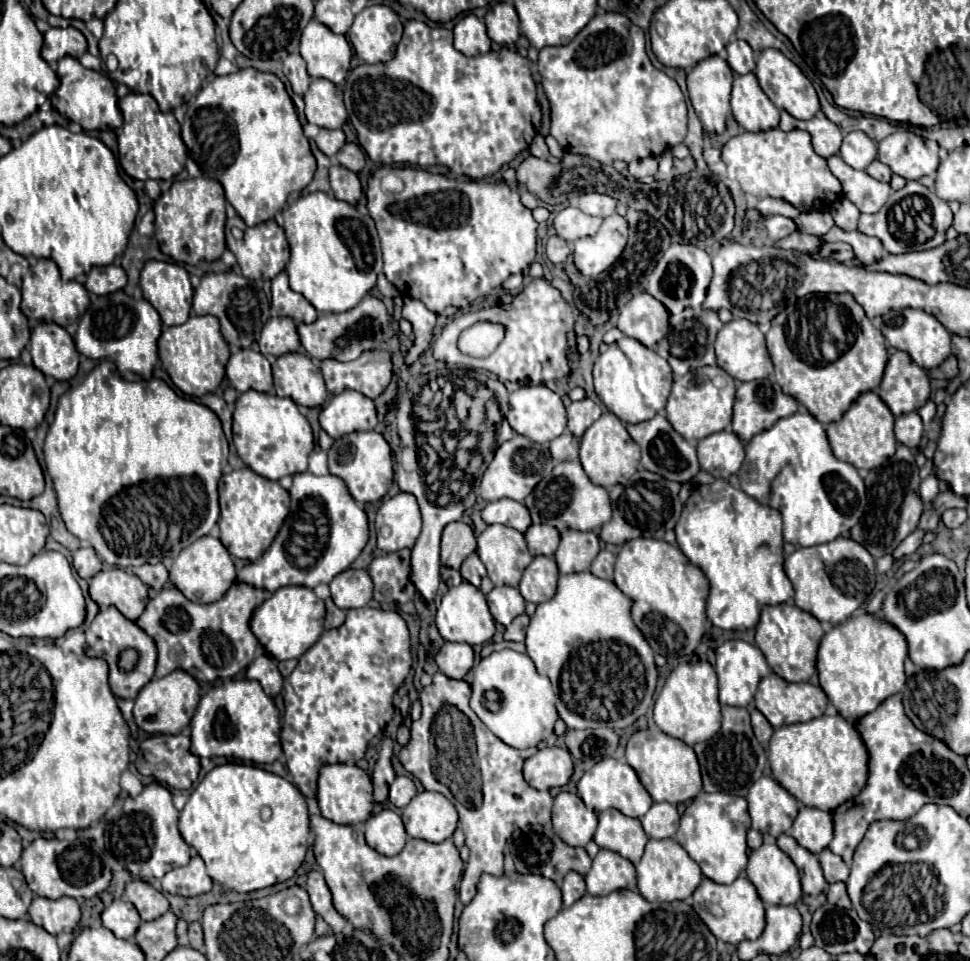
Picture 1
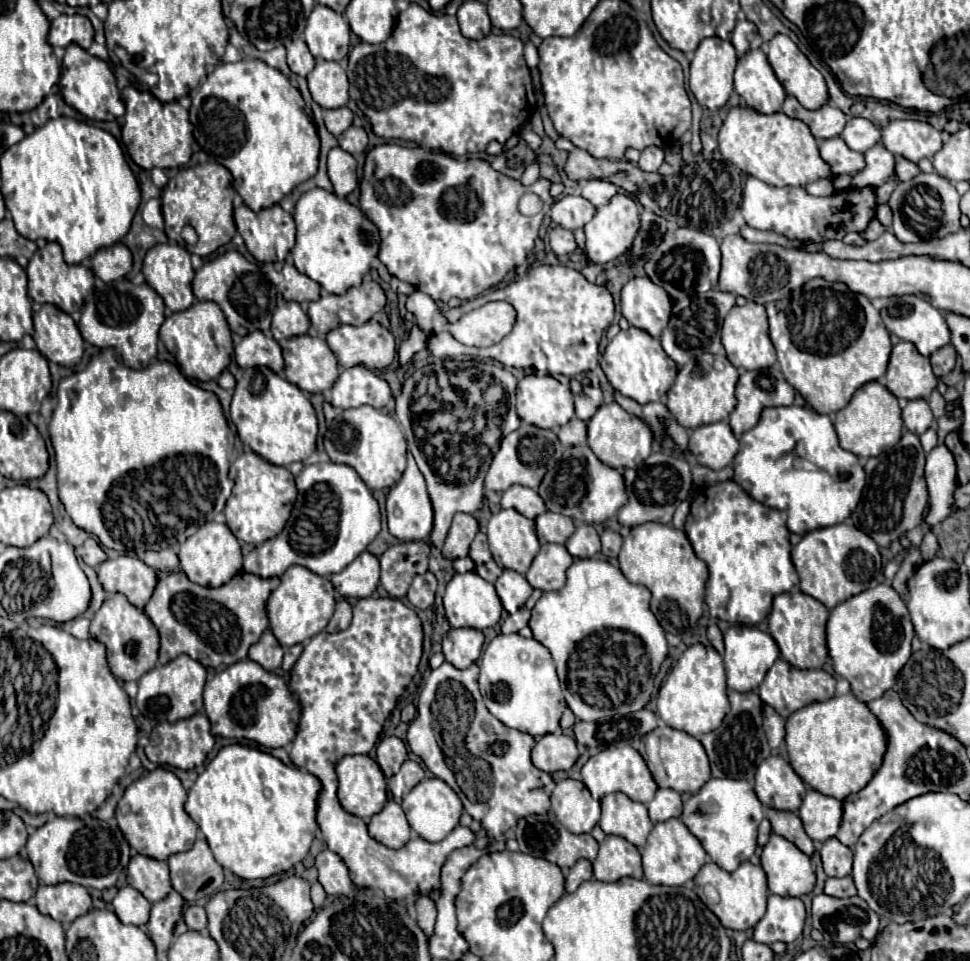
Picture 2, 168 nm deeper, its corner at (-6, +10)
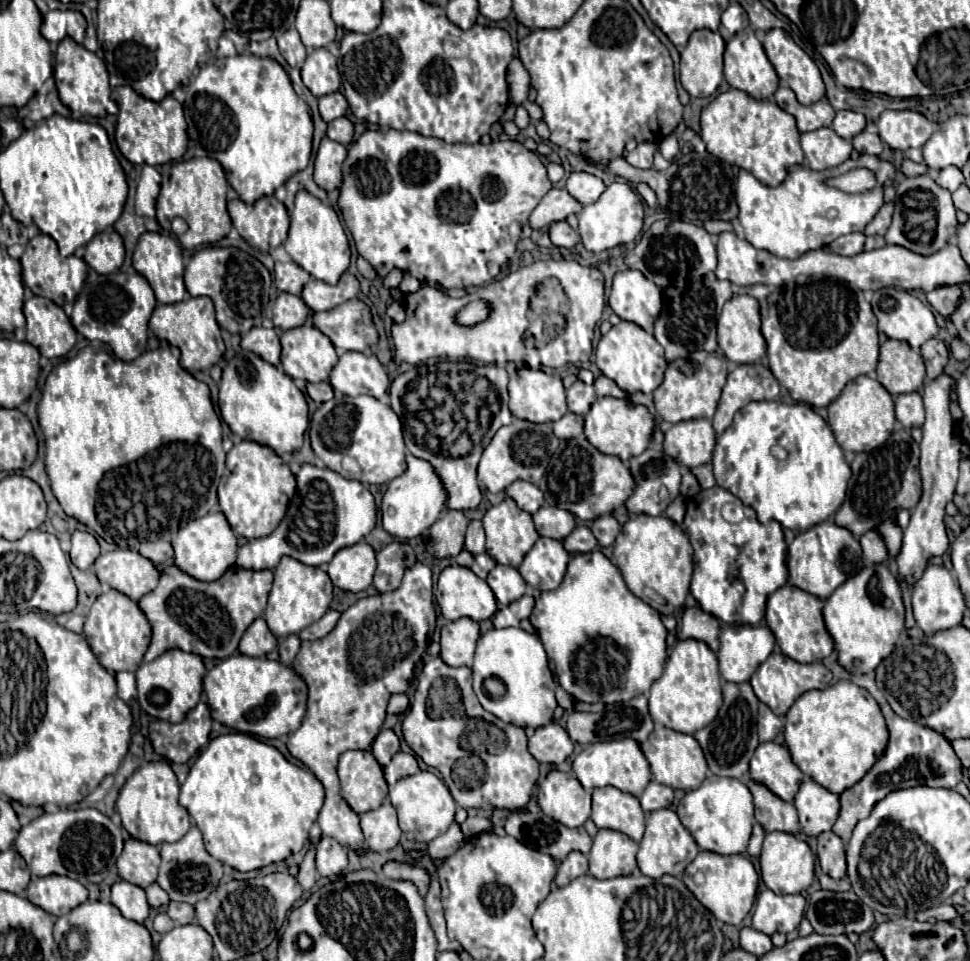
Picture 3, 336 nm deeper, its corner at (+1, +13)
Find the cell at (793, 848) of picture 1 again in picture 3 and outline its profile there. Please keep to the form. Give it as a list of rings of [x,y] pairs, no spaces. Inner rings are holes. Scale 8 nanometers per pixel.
[[[749,779],[745,783],[753,795],[755,805],[755,819],[761,823],[765,831],[785,831],[785,833],[799,833],[799,821],[797,821],[797,809],[793,803],[787,803],[779,799],[775,793],[771,793],[765,785]]]

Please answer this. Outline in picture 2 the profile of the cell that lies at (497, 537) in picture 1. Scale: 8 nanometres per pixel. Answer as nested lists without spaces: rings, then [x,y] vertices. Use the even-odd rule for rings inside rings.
[[[514,508],[492,514],[488,522],[488,544],[494,562],[500,568],[526,574],[540,550],[534,520],[522,516]]]

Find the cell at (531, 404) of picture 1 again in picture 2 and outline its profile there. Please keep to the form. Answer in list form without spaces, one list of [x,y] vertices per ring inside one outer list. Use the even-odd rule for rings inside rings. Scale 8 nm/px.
[[[524,376],[516,388],[516,410],[526,424],[554,430],[574,417],[574,395],[552,376]]]

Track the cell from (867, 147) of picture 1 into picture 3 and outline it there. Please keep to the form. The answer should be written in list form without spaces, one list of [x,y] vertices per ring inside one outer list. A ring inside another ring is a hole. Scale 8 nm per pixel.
[[[837,111],[835,119],[833,119],[833,125],[835,133],[847,141],[851,141],[855,135],[859,135],[863,129],[865,129],[865,117],[863,113],[857,113],[857,111]]]

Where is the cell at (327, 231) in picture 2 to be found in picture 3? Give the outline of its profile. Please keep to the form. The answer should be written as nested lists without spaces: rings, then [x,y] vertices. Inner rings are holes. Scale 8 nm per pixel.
[[[299,191],[295,197],[295,209],[291,213],[291,227],[289,227],[289,237],[283,243],[291,259],[301,265],[311,277],[327,281],[335,285],[339,277],[347,271],[349,261],[351,261],[351,249],[347,235],[341,227],[341,221],[333,207],[321,203],[317,197],[309,195],[307,191]]]

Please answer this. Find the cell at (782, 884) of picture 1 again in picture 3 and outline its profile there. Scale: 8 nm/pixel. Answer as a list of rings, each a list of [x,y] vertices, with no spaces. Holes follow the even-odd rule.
[[[781,831],[767,833],[759,861],[761,861],[761,877],[765,885],[775,893],[801,893],[815,879],[815,855],[811,847],[791,833]]]

